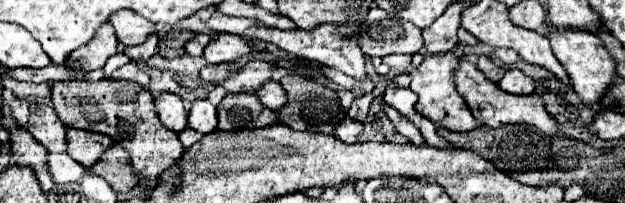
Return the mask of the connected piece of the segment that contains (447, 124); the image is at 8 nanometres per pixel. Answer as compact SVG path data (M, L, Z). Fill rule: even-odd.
M452 48L450 52L444 52L444 54L428 54L424 56L422 64L420 66L412 66L410 62L410 56L404 56L404 58L396 58L396 56L390 56L388 60L384 60L390 68L396 68L396 70L404 70L404 74L408 74L412 78L410 82L410 90L418 94L418 102L416 102L416 110L432 120L434 124L450 130L450 132L470 132L474 128L478 128L478 122L474 120L468 104L464 102L464 98L456 92L456 86L454 86L454 72L456 72L456 64L460 62L460 56L456 54L456 48Z

